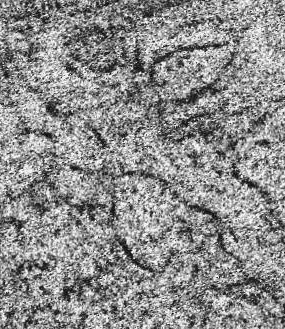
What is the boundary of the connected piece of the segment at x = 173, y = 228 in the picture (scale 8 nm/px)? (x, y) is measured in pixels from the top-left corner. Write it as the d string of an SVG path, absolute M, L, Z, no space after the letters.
M122 174L112 184L112 228L122 240L130 256L148 270L160 270L170 260L184 260L200 250L202 242L216 232L218 220L206 210L186 206L178 196L174 196L158 178L142 174Z

